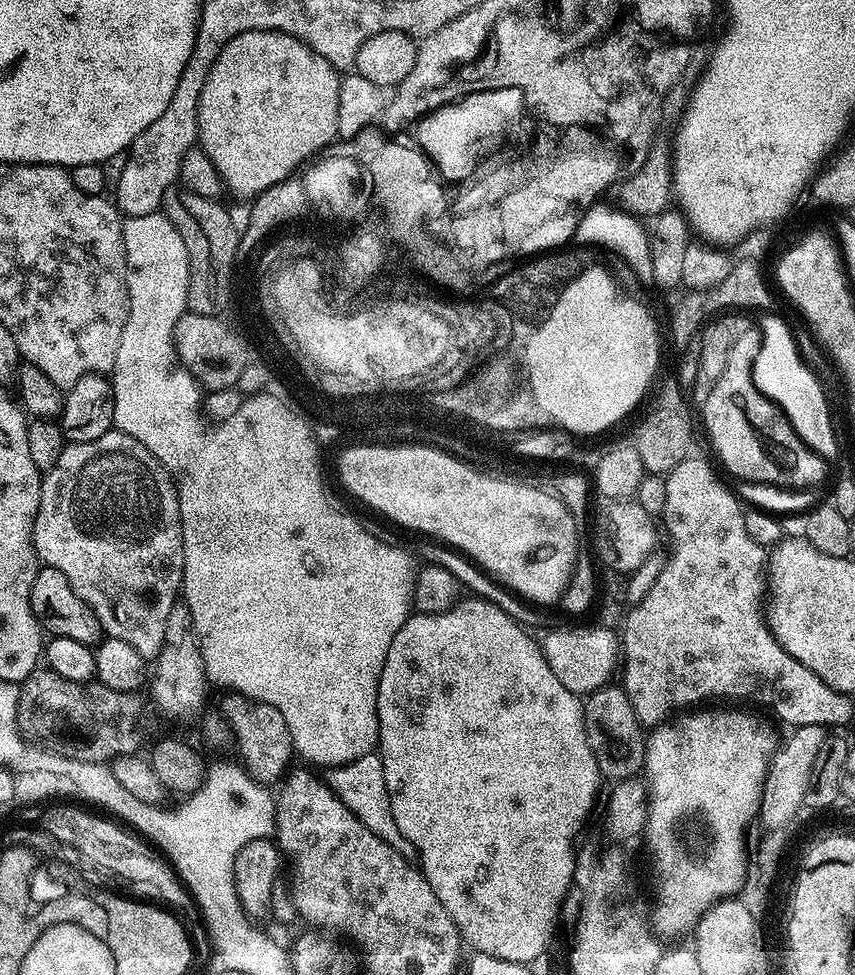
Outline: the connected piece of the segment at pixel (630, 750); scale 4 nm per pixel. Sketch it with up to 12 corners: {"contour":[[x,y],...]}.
{"contour":[[619,683],[583,697],[601,777],[645,771],[646,732]]}

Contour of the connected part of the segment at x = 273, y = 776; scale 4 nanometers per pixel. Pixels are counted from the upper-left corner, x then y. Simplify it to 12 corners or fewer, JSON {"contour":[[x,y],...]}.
{"contour":[[228,690],[220,712],[245,769],[275,785],[294,760],[274,706]]}

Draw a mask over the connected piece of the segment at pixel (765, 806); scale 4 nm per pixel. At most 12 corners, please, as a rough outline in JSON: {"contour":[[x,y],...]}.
{"contour":[[795,727],[769,761],[758,811],[779,831],[795,819],[828,740]]}

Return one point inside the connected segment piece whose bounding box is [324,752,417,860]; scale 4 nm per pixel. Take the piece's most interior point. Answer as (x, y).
(361, 786)

